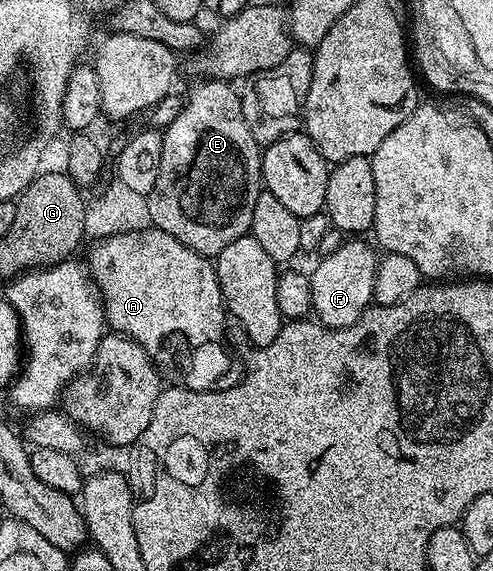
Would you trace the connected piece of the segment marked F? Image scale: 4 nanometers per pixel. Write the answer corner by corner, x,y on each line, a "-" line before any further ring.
344,240
336,251
325,254
321,262
310,270
312,279
312,308
315,321
330,330
341,330
354,324
362,312
373,305
374,280
376,279
375,254
364,240

